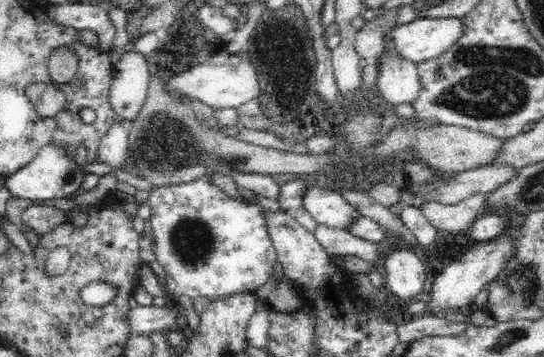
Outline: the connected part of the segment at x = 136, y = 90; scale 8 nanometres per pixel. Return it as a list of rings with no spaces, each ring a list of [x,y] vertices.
[[[135,49],[126,51],[114,66],[112,80],[109,86],[108,102],[115,114],[116,121],[131,122],[143,107],[147,99],[147,86],[149,85],[149,65],[145,56],[135,52]]]

